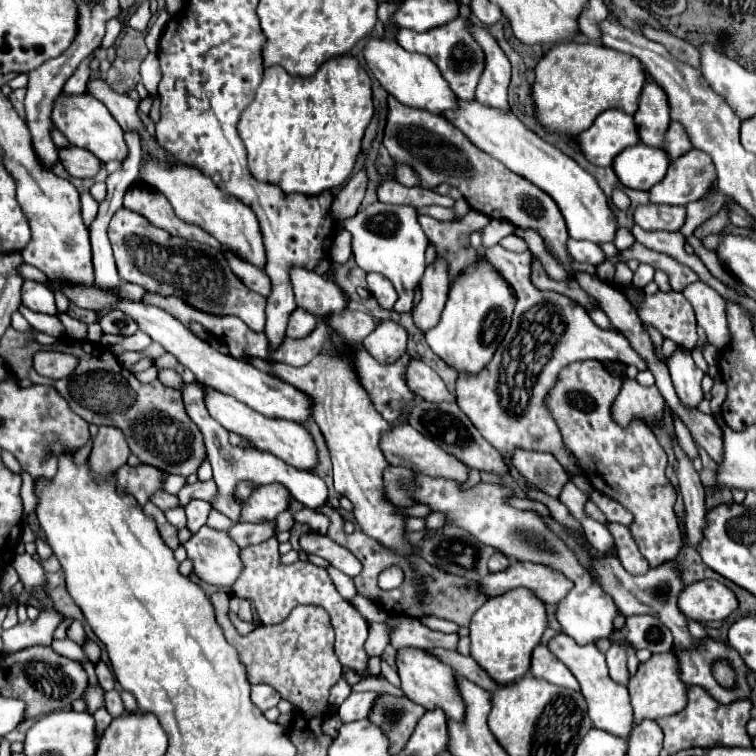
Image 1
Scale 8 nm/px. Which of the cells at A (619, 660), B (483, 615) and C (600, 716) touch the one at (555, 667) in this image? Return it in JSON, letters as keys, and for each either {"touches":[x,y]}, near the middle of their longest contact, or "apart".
{"A":"apart","B":{"touches":[531,657]},"C":{"touches":[565,665]}}

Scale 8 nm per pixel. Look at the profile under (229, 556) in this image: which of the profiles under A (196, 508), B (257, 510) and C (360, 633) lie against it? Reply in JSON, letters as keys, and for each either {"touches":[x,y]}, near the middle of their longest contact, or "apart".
{"A":{"touches":[199,528]},"B":"apart","C":{"touches":[243,570]}}

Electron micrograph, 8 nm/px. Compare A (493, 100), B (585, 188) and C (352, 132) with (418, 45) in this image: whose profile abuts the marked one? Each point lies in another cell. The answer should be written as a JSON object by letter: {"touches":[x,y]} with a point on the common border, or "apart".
{"A":{"touches":[483,53]},"B":{"touches":[465,100]},"C":"apart"}

